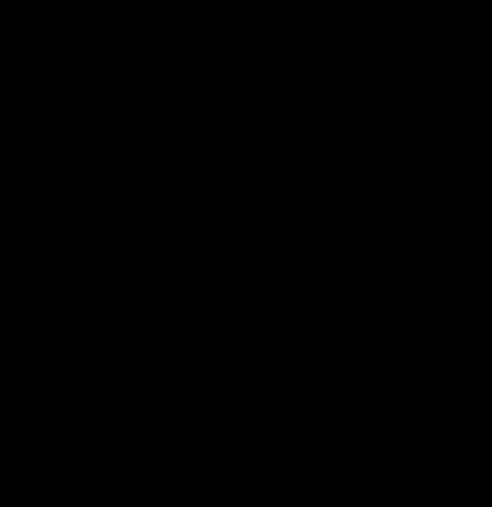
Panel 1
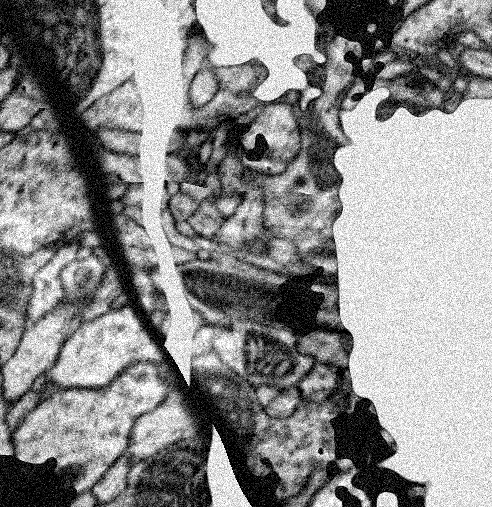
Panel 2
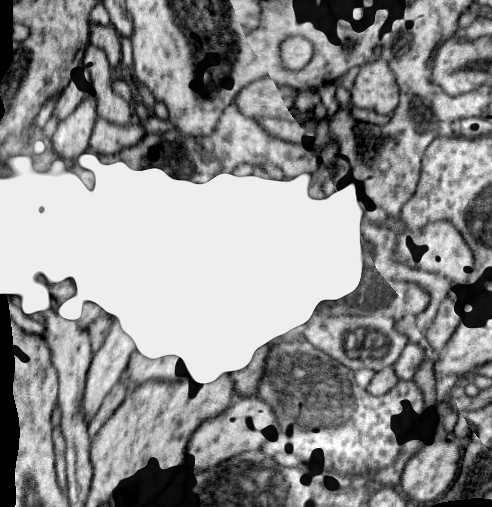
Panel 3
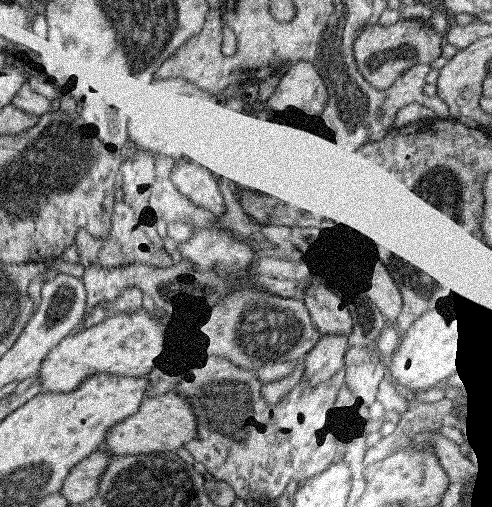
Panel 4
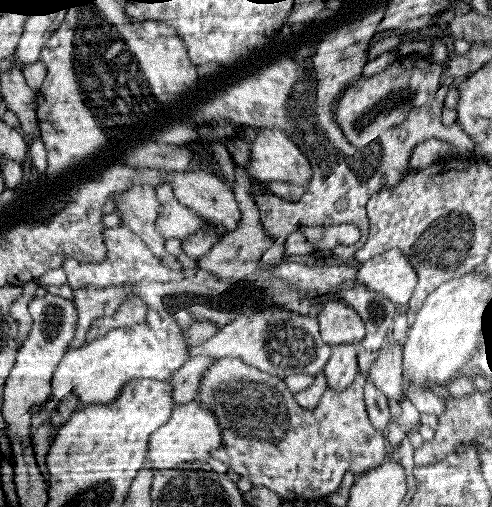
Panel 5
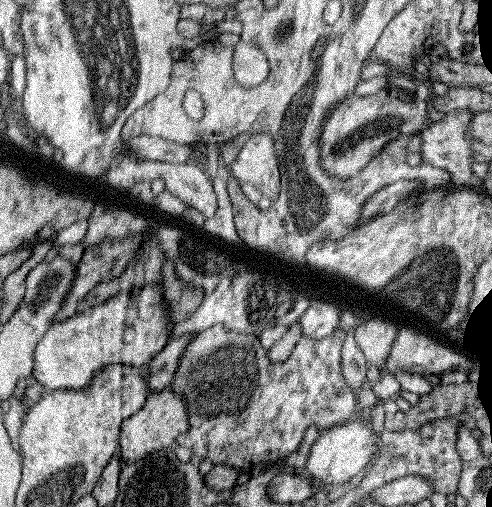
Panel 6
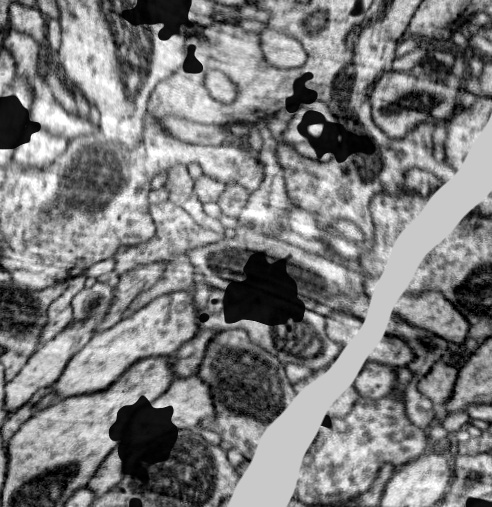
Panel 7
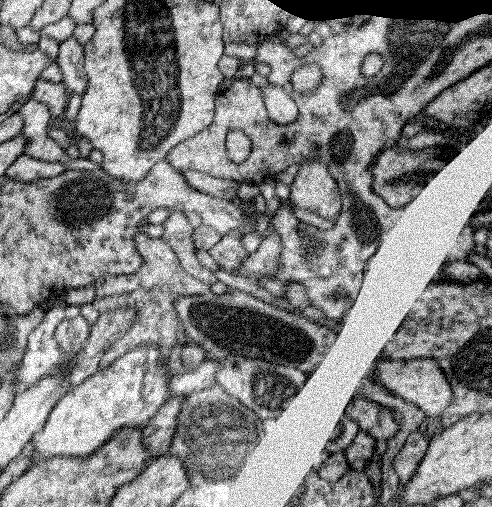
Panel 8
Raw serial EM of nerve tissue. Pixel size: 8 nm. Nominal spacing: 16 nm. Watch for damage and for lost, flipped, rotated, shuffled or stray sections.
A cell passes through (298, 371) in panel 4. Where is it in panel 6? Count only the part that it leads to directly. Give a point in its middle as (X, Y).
(283, 349)

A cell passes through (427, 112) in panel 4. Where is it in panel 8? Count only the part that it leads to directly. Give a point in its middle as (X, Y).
(464, 272)

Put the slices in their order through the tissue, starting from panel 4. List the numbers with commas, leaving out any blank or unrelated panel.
4, 5, 6, 7, 2, 8, 3

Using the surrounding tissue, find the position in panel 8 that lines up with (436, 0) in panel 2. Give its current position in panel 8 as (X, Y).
(477, 72)

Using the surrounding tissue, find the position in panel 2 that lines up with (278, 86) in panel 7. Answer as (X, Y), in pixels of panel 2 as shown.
(249, 84)

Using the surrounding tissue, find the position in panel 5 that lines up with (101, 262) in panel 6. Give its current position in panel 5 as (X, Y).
(93, 302)

